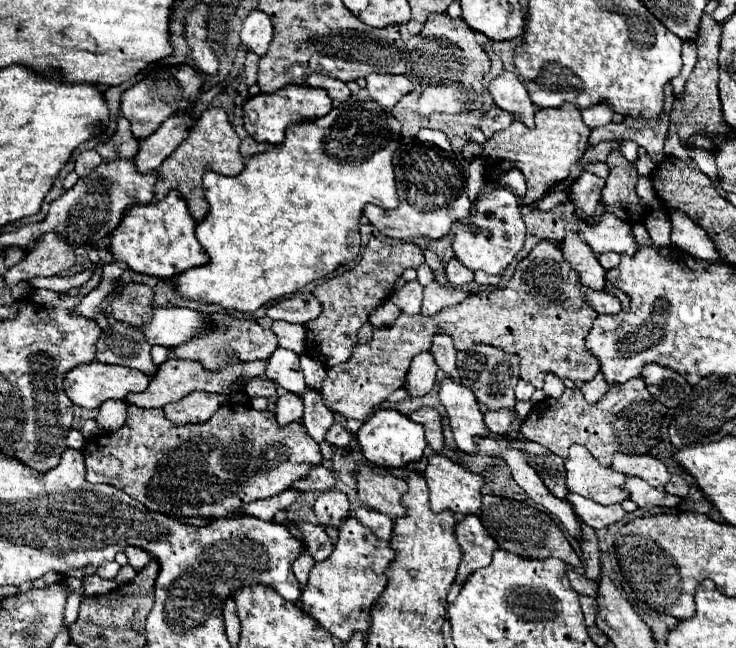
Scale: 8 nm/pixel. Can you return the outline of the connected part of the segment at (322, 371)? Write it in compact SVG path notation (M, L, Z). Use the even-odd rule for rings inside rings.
M300 356L300 364L302 364L302 372L304 372L304 380L306 386L320 392L322 390L322 380L326 376L326 368L320 364L320 360L310 358L310 356Z

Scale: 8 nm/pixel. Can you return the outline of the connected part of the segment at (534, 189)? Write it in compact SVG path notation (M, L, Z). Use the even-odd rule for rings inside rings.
M564 104L560 108L542 108L536 112L536 126L524 128L518 120L510 124L510 128L496 132L492 138L486 140L486 144L474 144L472 140L462 148L462 158L472 162L476 158L486 158L486 162L498 162L496 172L488 172L490 180L496 180L502 172L508 172L510 168L516 168L526 178L526 196L522 198L522 204L530 206L536 204L548 190L552 190L554 184L564 182L568 178L570 166L578 162L586 148L588 148L588 136L590 128L582 122L580 110L574 104Z

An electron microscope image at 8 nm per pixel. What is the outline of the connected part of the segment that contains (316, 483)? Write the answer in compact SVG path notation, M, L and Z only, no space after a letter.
M314 466L302 480L296 480L290 488L294 490L330 490L334 488L334 476L324 466Z

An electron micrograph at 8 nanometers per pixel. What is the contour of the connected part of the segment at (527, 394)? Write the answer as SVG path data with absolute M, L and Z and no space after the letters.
M518 380L518 384L516 384L516 400L530 400L534 390L536 388L532 384L528 384L526 380Z

